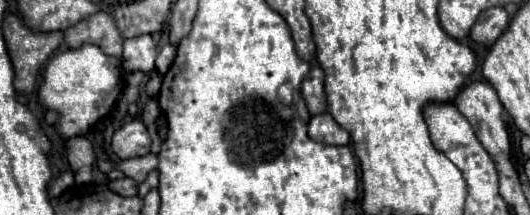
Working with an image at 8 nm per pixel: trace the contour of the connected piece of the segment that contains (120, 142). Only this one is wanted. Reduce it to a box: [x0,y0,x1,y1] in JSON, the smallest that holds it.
[112,120,152,158]

